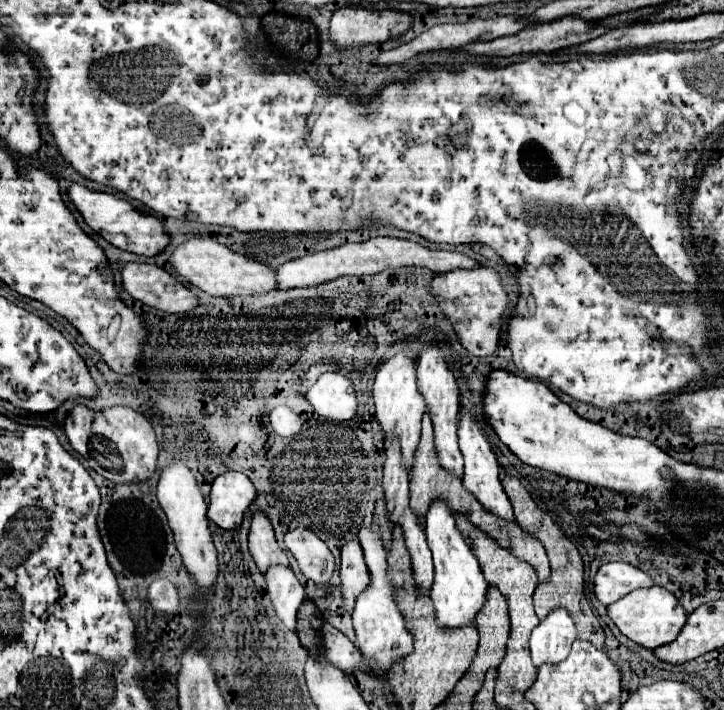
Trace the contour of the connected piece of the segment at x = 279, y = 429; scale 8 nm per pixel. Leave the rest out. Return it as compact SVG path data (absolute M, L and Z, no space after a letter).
M277 406L277 408L271 412L269 418L271 418L273 430L275 430L279 436L293 436L293 434L297 434L299 428L301 428L301 418L299 418L293 410L289 410L289 408L285 408L285 406Z

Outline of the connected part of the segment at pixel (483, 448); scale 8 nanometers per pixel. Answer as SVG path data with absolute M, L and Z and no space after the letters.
M463 412L459 414L459 450L465 458L465 468L463 468L463 484L465 488L489 510L493 512L495 516L503 518L503 520L509 520L513 522L515 516L513 516L513 508L511 508L511 502L499 482L499 462L487 442L487 438L483 436L483 432L479 430L477 422L473 420L471 412Z

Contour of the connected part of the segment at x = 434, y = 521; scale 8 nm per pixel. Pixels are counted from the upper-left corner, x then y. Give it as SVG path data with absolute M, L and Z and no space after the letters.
M433 500L429 506L429 512L425 516L425 534L427 544L433 552L433 564L435 564L435 580L431 586L431 598L435 606L435 614L441 626L465 626L475 620L475 614L481 610L485 602L487 582L481 574L479 562L469 550L465 538L457 530L453 512L445 504L445 500Z

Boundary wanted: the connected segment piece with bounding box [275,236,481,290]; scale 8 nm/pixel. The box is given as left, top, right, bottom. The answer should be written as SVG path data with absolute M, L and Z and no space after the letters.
M377 236L369 238L365 242L357 244L343 244L339 248L315 252L311 256L295 258L285 264L281 264L275 272L277 290L291 290L291 288L303 288L303 286L317 286L327 280L335 280L341 276L363 276L363 274L377 274L387 268L401 268L401 266L425 266L437 274L451 272L451 270L475 270L481 264L461 252L447 252L447 250L429 250L413 240L405 238L389 238L389 236Z

